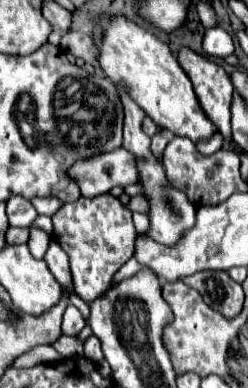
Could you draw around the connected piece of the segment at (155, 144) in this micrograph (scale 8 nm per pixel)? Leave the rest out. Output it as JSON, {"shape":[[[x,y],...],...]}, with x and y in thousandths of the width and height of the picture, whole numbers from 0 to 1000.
{"shape":[[[649,335],[625,356],[609,356],[609,397],[633,407],[633,418],[657,412],[657,387],[673,366],[681,366],[681,345],[665,335]]]}

